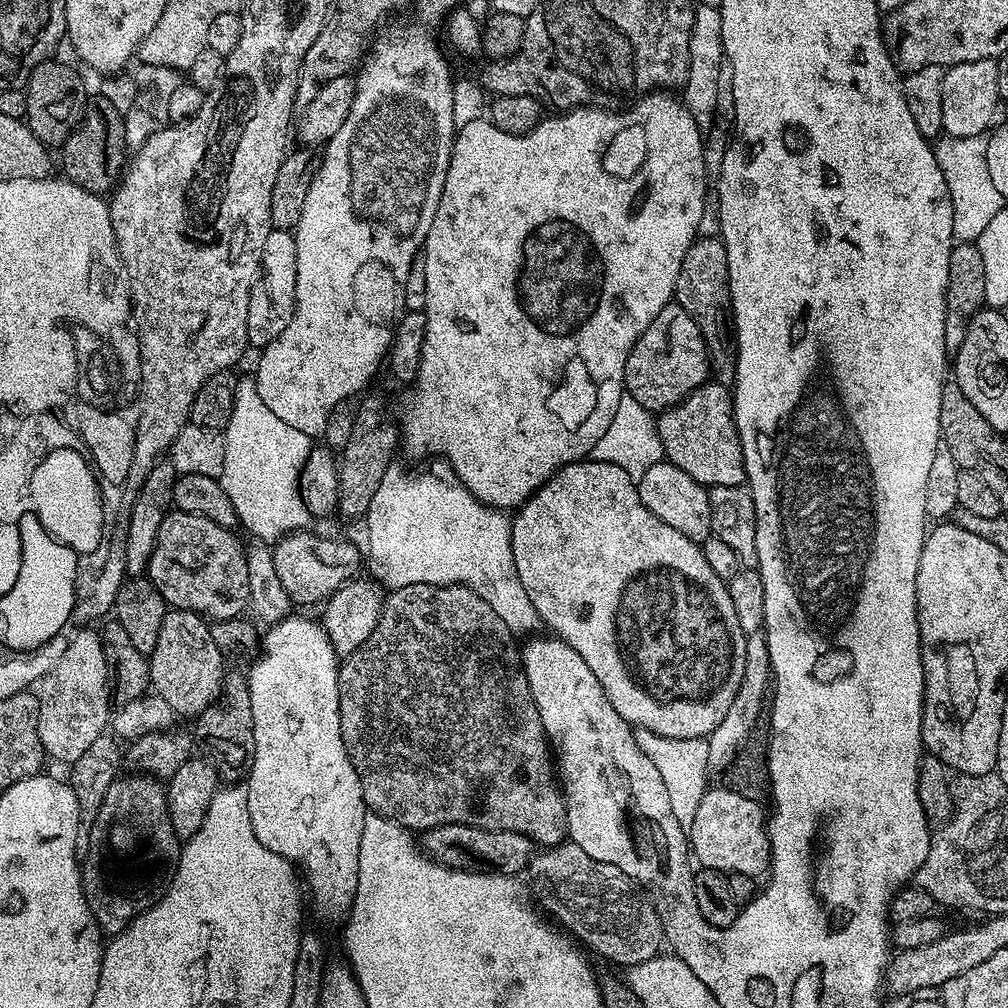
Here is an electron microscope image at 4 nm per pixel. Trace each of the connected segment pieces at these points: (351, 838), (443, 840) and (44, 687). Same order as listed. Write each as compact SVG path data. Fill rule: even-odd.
M297 614L289 615L287 620L281 620L278 624L273 624L267 629L268 633L263 633L262 647L259 649L258 655L255 657L256 665L246 672L246 679L250 692L250 705L253 710L253 732L254 732L254 752L252 765L246 772L246 791L248 793L248 813L250 814L250 826L254 830L254 834L258 838L258 842L262 842L262 846L266 850L270 850L274 854L278 854L283 860L295 866L301 873L308 872L308 888L312 891L312 900L325 912L328 916L347 917L352 910L352 903L356 897L358 890L358 854L360 853L360 843L362 842L362 826L364 825L364 817L366 815L366 805L364 803L364 795L362 794L362 782L358 782L358 770L354 770L354 762L350 762L350 754L346 754L346 746L342 742L342 726L340 725L340 664L334 646L330 642L330 638L326 634L323 623L319 619L307 620L304 616L296 616Z
M447 824L437 828L429 828L422 836L422 851L425 856L445 864L448 868L456 868L459 872L473 870L491 870L502 876L521 875L520 871L531 865L534 845L530 838L517 832L491 832L472 826Z
M80 630L72 641L64 644L62 653L56 664L39 681L38 695L40 698L40 721L38 722L38 738L42 738L45 757L61 760L64 766L71 766L87 748L100 736L105 735L110 724L110 708L108 712L108 696L110 700L110 673L104 647L100 641L99 631Z

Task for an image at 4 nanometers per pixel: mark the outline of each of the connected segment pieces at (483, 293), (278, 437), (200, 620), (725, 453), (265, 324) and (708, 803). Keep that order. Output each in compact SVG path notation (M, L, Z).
M657 90L641 96L631 106L623 110L609 110L607 108L593 108L585 106L583 108L570 108L561 111L559 114L552 114L552 117L541 119L540 125L534 130L530 130L525 136L515 136L506 134L506 130L498 130L491 120L481 118L474 122L466 122L459 125L456 138L452 142L452 153L450 162L446 170L446 182L442 186L442 198L438 202L438 210L434 214L434 222L430 222L430 234L426 234L422 255L426 262L426 306L424 307L424 317L426 318L426 338L422 342L422 354L420 355L420 365L416 371L416 379L412 392L412 404L404 408L404 417L399 417L398 427L403 443L408 443L408 448L416 456L431 457L435 454L443 458L449 469L454 473L461 484L465 484L476 498L483 504L489 504L491 508L501 510L519 509L521 504L525 504L537 490L544 485L550 476L553 476L560 468L565 468L568 464L577 463L591 453L592 448L602 438L607 427L610 426L614 418L614 412L618 408L619 399L626 392L624 386L624 367L626 358L630 358L630 350L638 342L638 338L650 326L652 319L666 305L673 303L676 295L676 283L678 282L678 270L682 270L682 258L686 258L686 250L698 238L701 218L706 211L704 198L706 192L710 190L710 173L708 167L704 165L704 150L706 141L702 137L702 129L694 122L690 110L684 107L683 99L674 97L664 90Z
M241 379L236 385L236 401L234 414L230 414L228 427L222 433L224 437L224 465L219 482L226 490L230 502L234 502L234 510L238 514L240 524L255 539L275 542L289 532L298 532L309 527L310 513L304 499L300 496L300 475L308 455L314 447L313 437L302 434L302 430L294 430L294 426L286 426L282 418L278 418L266 407L266 402L256 389L255 379Z
M165 611L162 630L158 630L158 646L148 657L151 691L163 698L177 717L197 718L212 705L212 684L218 670L226 670L226 656L214 642L209 621L199 612Z
M705 382L702 387L694 389L681 404L665 408L656 420L657 434L660 435L663 459L678 466L694 478L694 482L717 488L718 486L741 486L744 479L744 459L742 446L736 433L736 423L732 421L732 397L729 385Z
M273 228L266 234L266 246L262 246L260 274L250 294L250 314L246 314L248 342L253 349L262 350L290 326L290 318L296 309L296 275L298 274L298 250L296 237L287 228Z
M727 786L709 787L704 793L698 810L694 813L694 822L686 829L686 840L690 852L696 855L699 867L713 872L737 872L759 877L770 863L766 812L760 809L760 800L742 798Z

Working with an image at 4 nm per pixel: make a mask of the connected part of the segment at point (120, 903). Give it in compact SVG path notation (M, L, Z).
M121 775L106 790L106 798L102 798L102 806L96 811L90 830L88 861L85 859L82 864L84 897L104 934L123 932L133 920L152 907L175 878L176 865L180 863L182 844L172 829L165 785L159 779L140 776Z

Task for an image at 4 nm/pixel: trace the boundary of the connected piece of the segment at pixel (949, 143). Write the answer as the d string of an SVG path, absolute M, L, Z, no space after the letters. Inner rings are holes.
M985 135L962 139L943 137L935 143L934 151L942 178L945 179L947 189L950 191L951 208L954 210L952 235L959 243L976 242L982 231L1006 204L988 172L987 137Z

